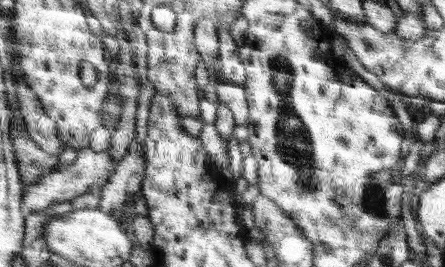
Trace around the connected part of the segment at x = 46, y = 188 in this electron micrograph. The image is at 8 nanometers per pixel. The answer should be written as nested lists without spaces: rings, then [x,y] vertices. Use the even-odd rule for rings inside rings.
[[[81,148],[77,151],[77,159],[74,163],[54,168],[49,173],[43,174],[37,183],[30,185],[23,197],[23,203],[30,209],[30,212],[40,212],[53,204],[75,199],[77,196],[90,190],[92,185],[98,185],[100,190],[107,183],[107,178],[113,174],[117,163],[106,152],[95,152],[88,148]]]

